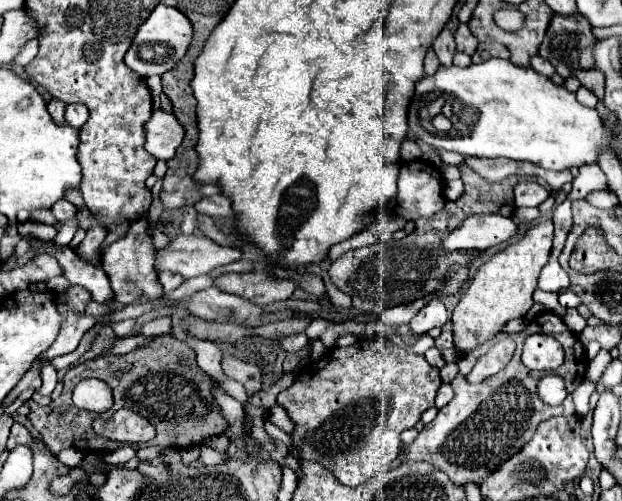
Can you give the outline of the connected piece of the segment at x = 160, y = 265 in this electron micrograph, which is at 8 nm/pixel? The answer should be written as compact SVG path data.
M180 234L166 248L156 252L154 266L164 272L178 272L184 278L208 274L212 268L240 260L242 252L230 246L220 246L206 236Z

